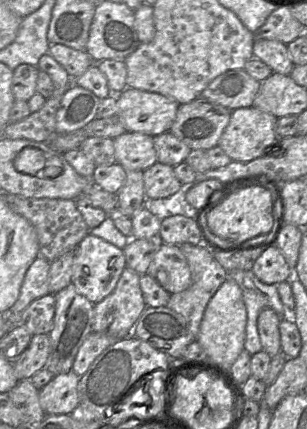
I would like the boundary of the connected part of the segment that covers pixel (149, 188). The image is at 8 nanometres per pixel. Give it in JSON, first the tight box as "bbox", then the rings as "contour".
{"bbox":[143,162,183,199],"contour":[[[156,162],[143,171],[143,181],[145,198],[176,196],[176,199],[180,199],[183,185],[175,176],[173,166]]]}

